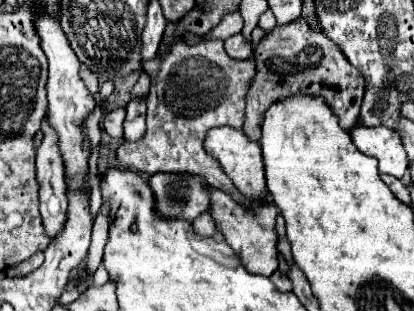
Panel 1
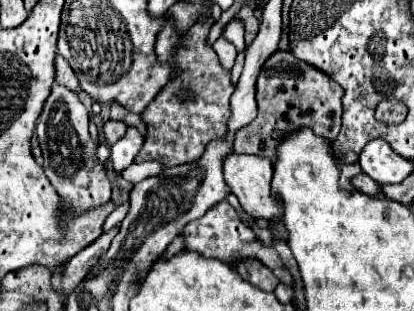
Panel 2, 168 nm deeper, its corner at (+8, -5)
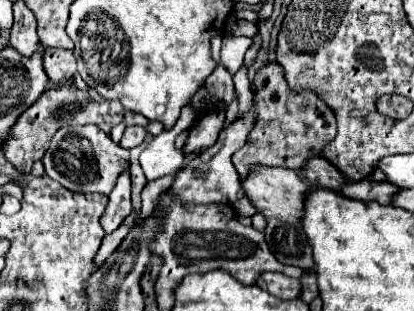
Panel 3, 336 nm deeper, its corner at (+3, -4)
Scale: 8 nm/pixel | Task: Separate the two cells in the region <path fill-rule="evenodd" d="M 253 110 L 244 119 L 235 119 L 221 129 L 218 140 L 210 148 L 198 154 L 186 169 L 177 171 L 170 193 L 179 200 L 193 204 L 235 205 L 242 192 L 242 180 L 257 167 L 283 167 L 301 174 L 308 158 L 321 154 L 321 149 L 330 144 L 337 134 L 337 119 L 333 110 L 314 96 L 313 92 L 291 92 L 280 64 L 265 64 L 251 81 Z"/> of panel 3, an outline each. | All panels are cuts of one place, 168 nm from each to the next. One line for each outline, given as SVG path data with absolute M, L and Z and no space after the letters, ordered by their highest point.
M268 63L260 68L251 81L251 89L254 123L246 136L246 144L234 152L232 157L240 180L246 179L257 167L283 167L301 174L306 160L320 155L321 149L335 139L337 119L333 115L333 110L323 100L318 99L318 96L314 96L313 92L291 92L280 64Z
M249 111L244 119L235 119L221 129L218 140L210 148L198 154L186 169L177 171L170 193L179 200L193 204L230 204L235 205L242 192L242 181L232 162L233 153L246 144L246 136L254 123L254 111Z

